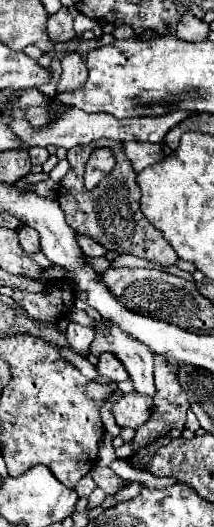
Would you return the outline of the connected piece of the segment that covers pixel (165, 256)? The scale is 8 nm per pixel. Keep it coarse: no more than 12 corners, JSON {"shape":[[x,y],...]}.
{"shape":[[96,142],[68,152],[66,222],[108,250],[176,264],[138,186],[84,188]]}

